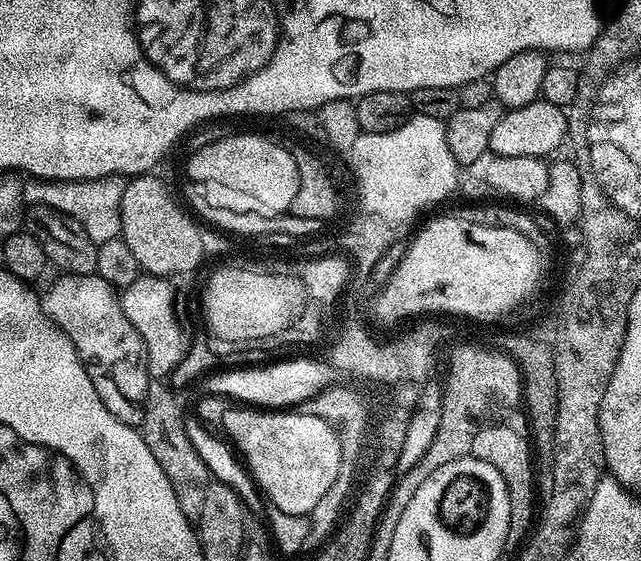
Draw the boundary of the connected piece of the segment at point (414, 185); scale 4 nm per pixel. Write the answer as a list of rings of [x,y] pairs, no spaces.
[[[409,115],[404,124],[397,126],[392,132],[366,133],[361,132],[354,142],[350,155],[350,163],[354,174],[359,176],[362,193],[358,200],[370,203],[367,208],[394,208],[400,202],[426,202],[426,210],[432,210],[443,202],[456,188],[456,159],[450,154],[444,129],[445,121],[426,118],[425,116]]]

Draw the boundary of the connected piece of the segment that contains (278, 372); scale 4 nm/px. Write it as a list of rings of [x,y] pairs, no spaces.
[[[296,358],[260,368],[244,368],[228,373],[222,370],[205,377],[202,385],[204,384],[207,395],[228,397],[232,400],[236,398],[238,400],[235,401],[239,403],[266,410],[284,410],[314,398],[339,381],[339,371],[331,363],[324,362],[310,358]]]

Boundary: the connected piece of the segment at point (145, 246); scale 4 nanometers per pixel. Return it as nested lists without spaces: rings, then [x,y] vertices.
[[[156,174],[134,176],[125,183],[120,207],[120,236],[145,273],[170,278],[175,271],[201,267],[197,261],[199,240],[192,224],[181,216],[183,209]]]

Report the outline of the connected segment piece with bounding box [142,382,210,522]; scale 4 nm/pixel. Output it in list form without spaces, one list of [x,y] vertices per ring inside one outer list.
[[[149,383],[144,399],[142,435],[146,446],[150,446],[150,454],[154,454],[158,466],[162,466],[162,474],[170,478],[174,486],[174,498],[178,498],[178,506],[182,506],[182,514],[186,514],[189,522],[196,522],[202,514],[210,475],[205,462],[202,462],[198,451],[194,450],[194,445],[190,442],[186,432],[186,412],[180,409],[175,395],[177,396],[177,393],[167,383]]]

